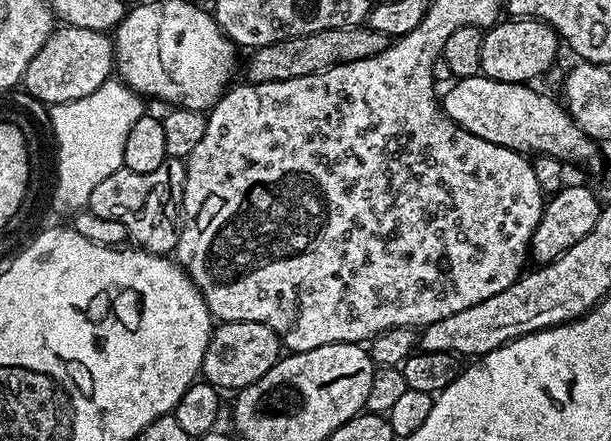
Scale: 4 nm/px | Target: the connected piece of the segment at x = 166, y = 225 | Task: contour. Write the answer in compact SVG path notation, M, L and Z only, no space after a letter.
M169 159L158 167L158 171L145 173L121 167L110 175L110 179L102 179L102 183L94 187L86 206L87 212L122 223L128 237L136 240L133 242L147 253L171 254L180 238L184 167L185 162L180 159Z

